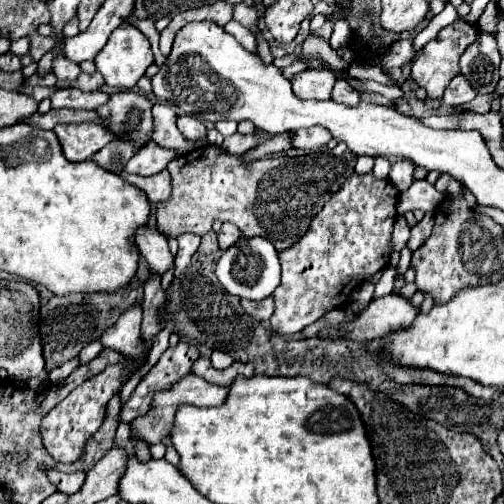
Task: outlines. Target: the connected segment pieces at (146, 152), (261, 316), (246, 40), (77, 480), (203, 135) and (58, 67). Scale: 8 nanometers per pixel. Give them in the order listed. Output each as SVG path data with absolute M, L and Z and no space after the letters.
M153 141L145 143L125 165L127 173L135 175L155 175L167 167L169 161L177 157L175 149L165 149Z
M267 297L267 299L261 299L261 301L249 301L249 299L241 299L241 307L255 319L259 321L265 321L265 319L271 319L273 315L273 299Z
M229 21L225 27L223 27L227 33L231 33L235 39L237 39L237 43L241 43L247 51L257 51L257 41L255 41L255 37L251 35L251 31L249 29L245 29L243 25L239 25L237 21Z
M47 469L47 477L57 487L57 491L67 493L67 495L75 493L77 489L81 489L81 485L85 481L85 473L79 473L79 471L73 473L73 475L59 475L59 471Z
M181 115L177 119L177 127L185 135L185 139L189 139L189 141L201 141L201 145L207 145L207 129L193 115Z
M59 55L55 59L55 67L53 67L53 73L57 75L57 79L67 79L67 81L73 81L77 79L77 75L81 73L79 65L77 63L71 63L64 55Z

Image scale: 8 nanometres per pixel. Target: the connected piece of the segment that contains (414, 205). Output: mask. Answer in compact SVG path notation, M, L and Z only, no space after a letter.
M415 181L401 197L397 203L397 211L399 215L403 215L405 211L413 211L413 209L423 209L423 211L435 211L441 203L443 203L443 195L429 185L427 181Z

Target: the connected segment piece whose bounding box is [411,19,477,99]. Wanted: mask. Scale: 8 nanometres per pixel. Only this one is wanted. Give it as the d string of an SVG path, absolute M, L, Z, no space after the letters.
M457 19L455 23L443 27L439 31L439 35L423 47L421 55L413 61L411 77L419 87L423 87L427 91L429 99L441 99L443 97L443 91L445 91L449 79L453 79L453 75L459 75L459 55L461 55L461 51L465 51L465 47L469 43L473 43L473 39L477 39L475 25L471 25L463 19Z

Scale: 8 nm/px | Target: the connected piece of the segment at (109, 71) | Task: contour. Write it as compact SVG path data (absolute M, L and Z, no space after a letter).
M129 25L117 27L95 59L105 85L119 89L133 89L151 63L153 53L147 37Z

